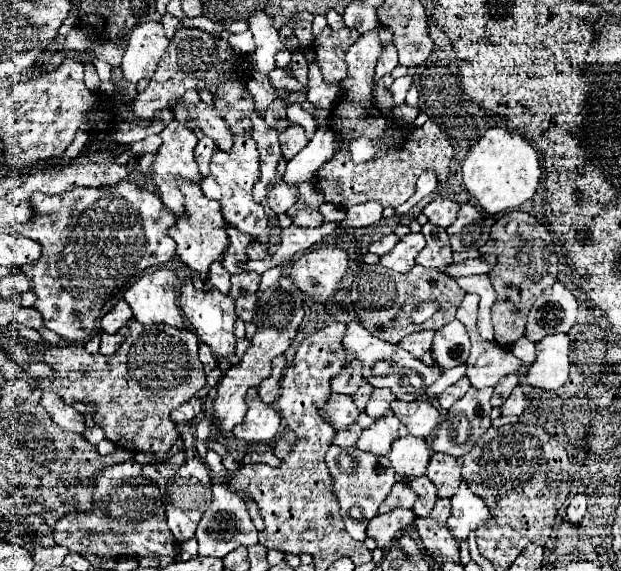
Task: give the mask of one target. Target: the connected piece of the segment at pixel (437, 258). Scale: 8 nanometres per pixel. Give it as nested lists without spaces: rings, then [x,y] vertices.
[[[426,223],[422,227],[422,235],[426,237],[426,247],[418,253],[416,263],[422,267],[444,271],[452,263],[452,249],[450,249],[448,233],[438,225]]]

